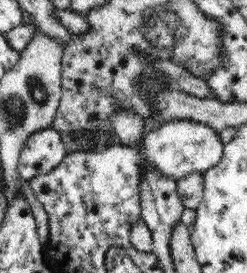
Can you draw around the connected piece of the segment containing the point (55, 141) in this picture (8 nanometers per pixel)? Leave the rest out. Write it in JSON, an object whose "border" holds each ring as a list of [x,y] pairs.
{"border":[[[51,127],[37,131],[24,142],[19,157],[19,177],[32,178],[50,173],[68,154],[61,135]]]}

